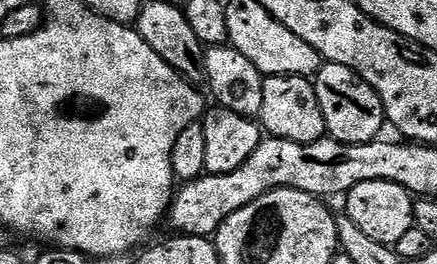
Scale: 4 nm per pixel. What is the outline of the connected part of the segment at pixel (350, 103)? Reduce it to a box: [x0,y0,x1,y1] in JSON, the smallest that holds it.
[312,62,387,144]

